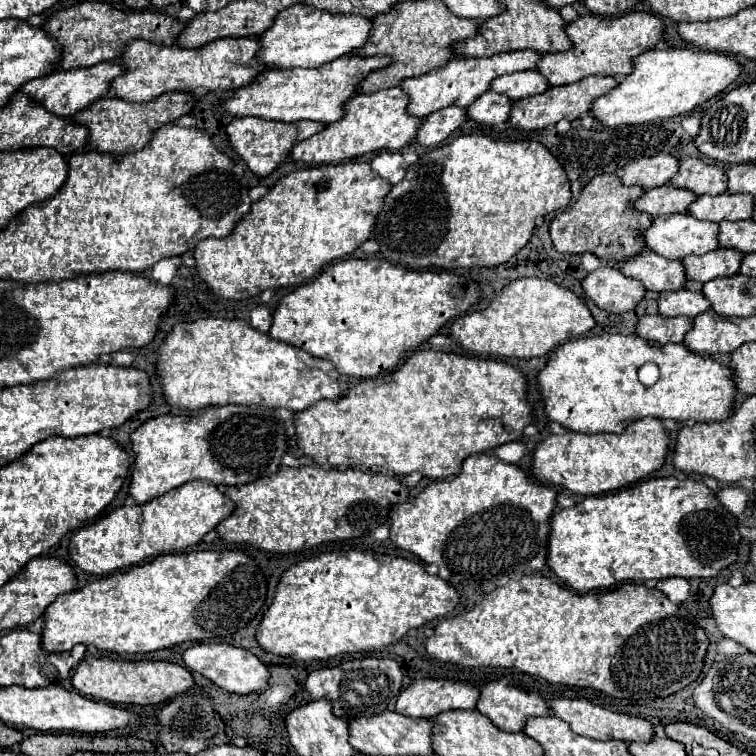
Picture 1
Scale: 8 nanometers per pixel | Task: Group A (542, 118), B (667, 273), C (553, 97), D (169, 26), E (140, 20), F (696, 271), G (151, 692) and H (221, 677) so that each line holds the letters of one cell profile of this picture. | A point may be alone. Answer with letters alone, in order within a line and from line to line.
A C
B
D E
F
G
H

